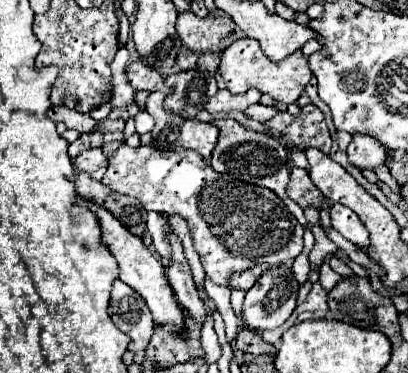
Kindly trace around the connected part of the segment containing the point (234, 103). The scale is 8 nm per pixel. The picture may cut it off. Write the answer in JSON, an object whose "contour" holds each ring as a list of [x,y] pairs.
{"contour":[[[249,88],[243,94],[231,94],[229,90],[219,90],[213,98],[209,98],[207,110],[215,116],[225,116],[231,110],[243,112],[247,106],[257,104],[259,98],[261,98],[261,92],[255,90],[255,88]]]}

